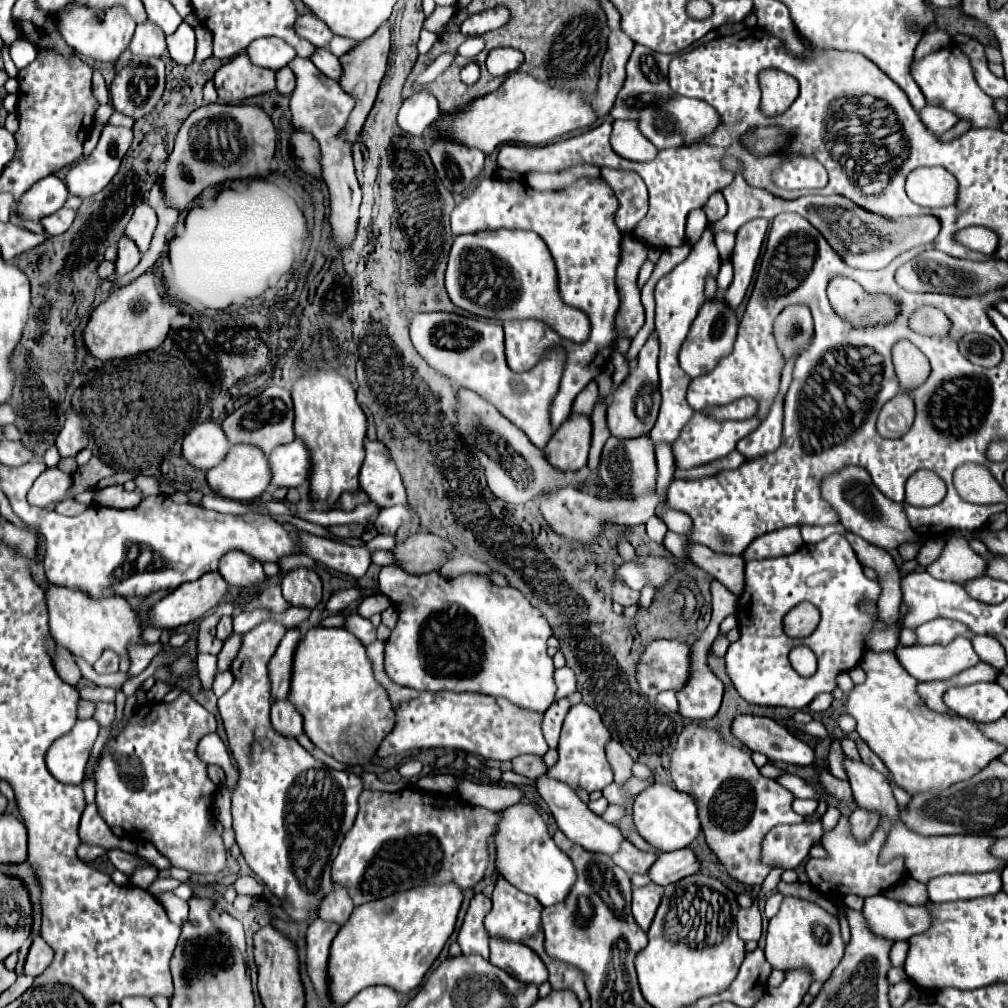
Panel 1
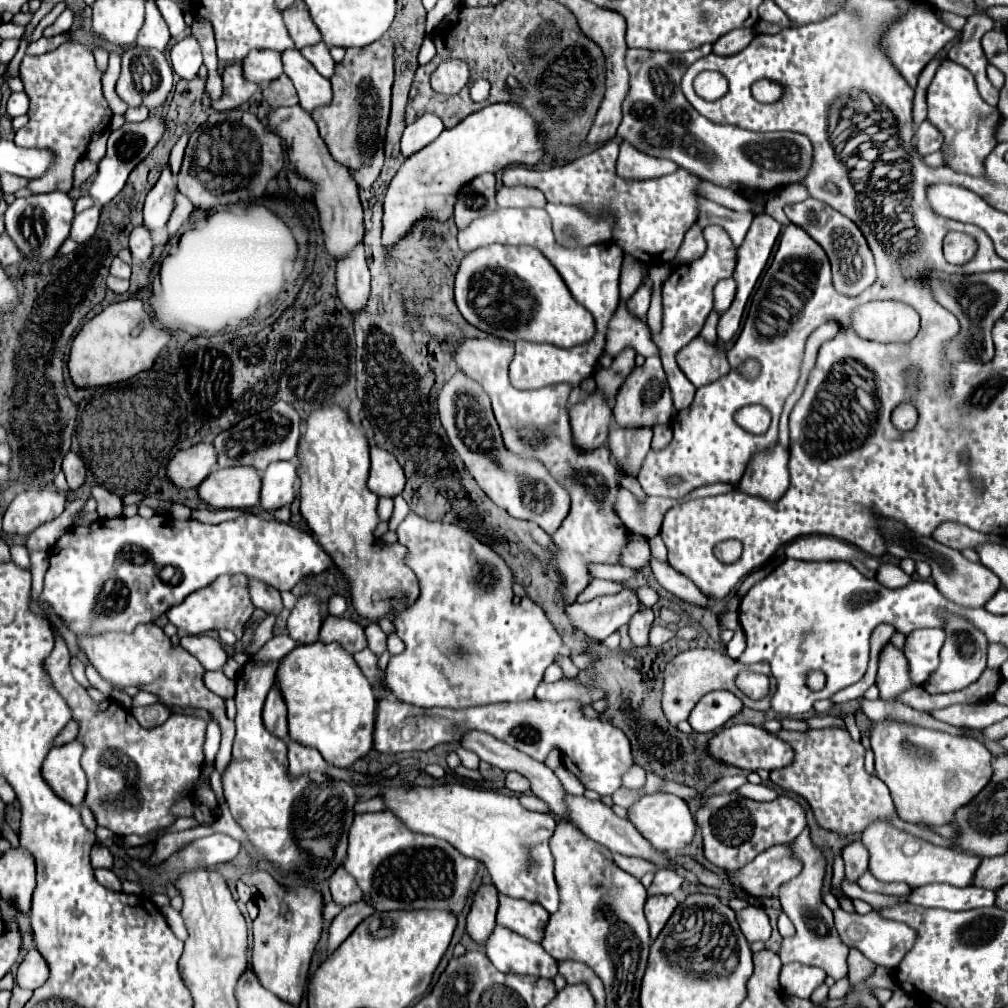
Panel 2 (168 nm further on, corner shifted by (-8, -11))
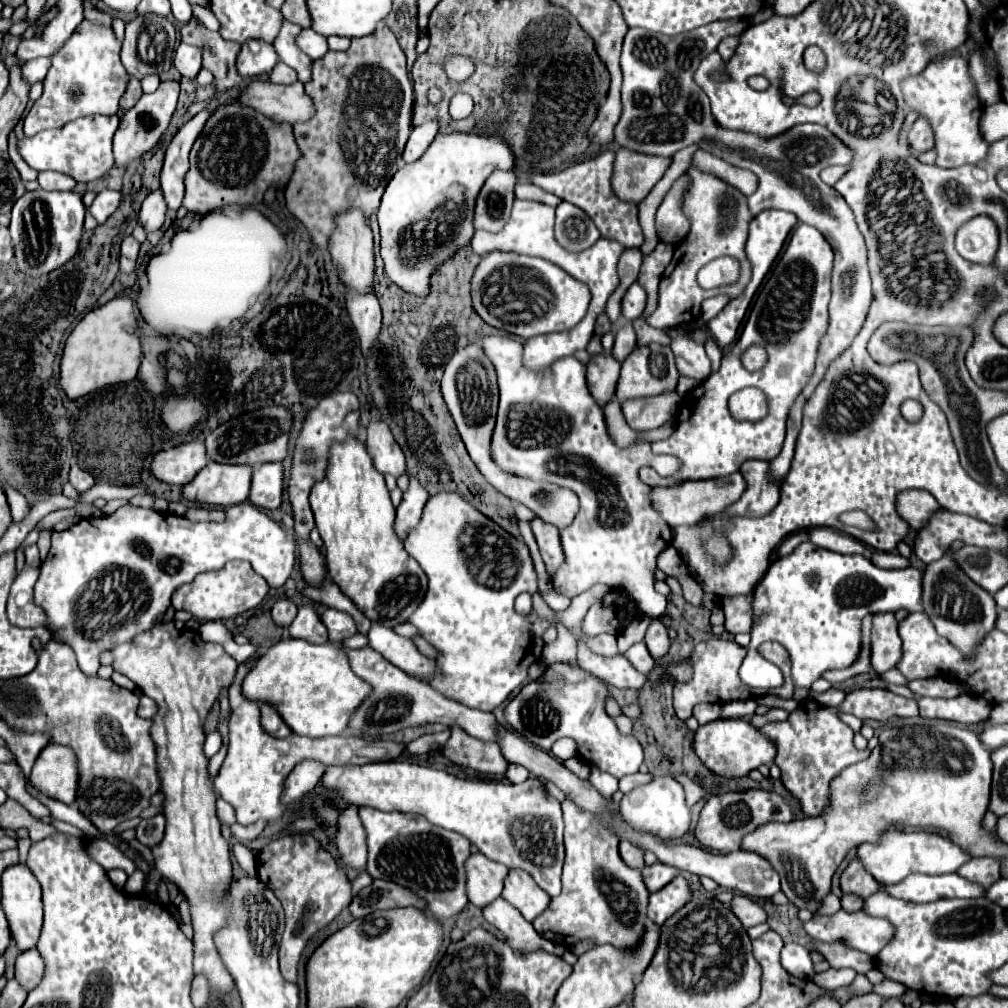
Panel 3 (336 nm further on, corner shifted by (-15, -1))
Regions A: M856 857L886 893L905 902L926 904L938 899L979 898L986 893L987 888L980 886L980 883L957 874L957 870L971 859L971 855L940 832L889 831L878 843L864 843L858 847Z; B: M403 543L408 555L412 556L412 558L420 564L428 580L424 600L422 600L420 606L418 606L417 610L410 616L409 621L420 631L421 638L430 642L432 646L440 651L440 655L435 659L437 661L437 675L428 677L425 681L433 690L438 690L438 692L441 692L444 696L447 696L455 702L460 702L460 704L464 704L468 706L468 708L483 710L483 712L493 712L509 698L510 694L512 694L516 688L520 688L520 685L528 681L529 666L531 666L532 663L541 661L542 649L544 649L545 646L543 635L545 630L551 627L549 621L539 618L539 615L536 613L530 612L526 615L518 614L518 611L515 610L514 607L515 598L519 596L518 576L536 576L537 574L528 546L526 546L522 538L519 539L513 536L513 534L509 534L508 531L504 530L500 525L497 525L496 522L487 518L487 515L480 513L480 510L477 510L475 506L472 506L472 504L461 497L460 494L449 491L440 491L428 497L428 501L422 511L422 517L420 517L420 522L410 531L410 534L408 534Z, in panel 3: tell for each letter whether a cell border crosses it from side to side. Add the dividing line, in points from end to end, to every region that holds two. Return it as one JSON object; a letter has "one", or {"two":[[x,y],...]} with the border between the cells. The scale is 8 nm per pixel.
{"A":{"two":[[956,873],[926,874],[914,872],[901,881],[882,887]]},"B":"one"}

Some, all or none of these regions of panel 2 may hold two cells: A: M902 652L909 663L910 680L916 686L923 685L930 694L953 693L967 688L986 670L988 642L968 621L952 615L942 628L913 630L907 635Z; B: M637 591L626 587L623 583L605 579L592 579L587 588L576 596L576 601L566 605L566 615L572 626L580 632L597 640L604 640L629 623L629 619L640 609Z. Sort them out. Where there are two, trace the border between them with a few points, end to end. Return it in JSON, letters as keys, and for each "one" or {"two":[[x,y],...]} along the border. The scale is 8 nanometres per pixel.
{"A":{"two":[[944,629],[945,639],[939,651],[935,669],[921,684]]},"B":{"two":[[626,587],[614,593],[599,595],[589,601],[576,601]]}}

